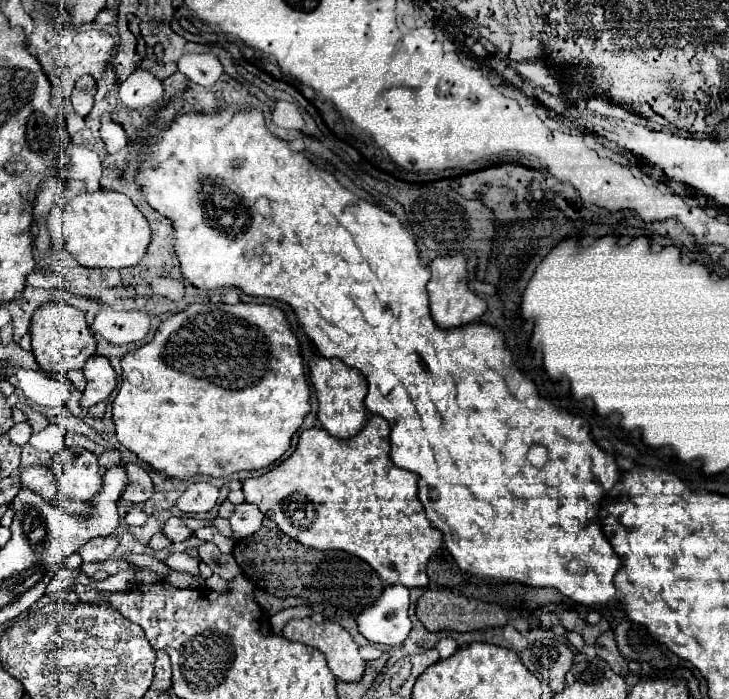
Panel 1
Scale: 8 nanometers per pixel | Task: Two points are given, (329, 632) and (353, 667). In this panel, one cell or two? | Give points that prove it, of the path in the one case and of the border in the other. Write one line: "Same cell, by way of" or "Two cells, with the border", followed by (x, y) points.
Same cell, by way of (344, 656)

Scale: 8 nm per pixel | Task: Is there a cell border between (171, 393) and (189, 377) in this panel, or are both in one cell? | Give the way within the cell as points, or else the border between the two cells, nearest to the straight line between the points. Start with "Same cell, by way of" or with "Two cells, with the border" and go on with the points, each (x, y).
Same cell, by way of (176, 383)

